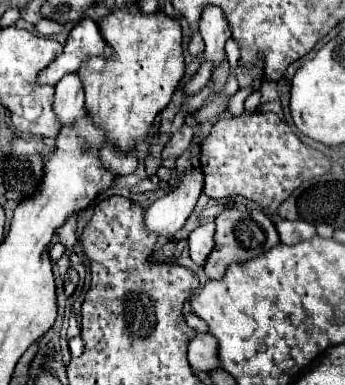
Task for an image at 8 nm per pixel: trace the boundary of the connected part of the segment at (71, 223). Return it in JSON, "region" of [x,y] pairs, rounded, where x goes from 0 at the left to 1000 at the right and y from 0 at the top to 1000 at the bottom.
{"region":[[[203,561],[197,577],[168,597],[168,618],[174,629],[209,649],[220,634],[226,634],[226,608],[220,608],[220,561]]]}

